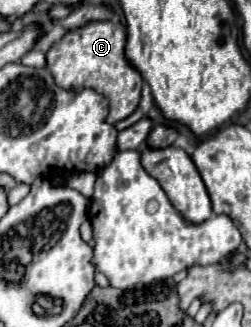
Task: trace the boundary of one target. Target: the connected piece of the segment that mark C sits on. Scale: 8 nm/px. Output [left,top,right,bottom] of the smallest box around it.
[47,21,143,123]

